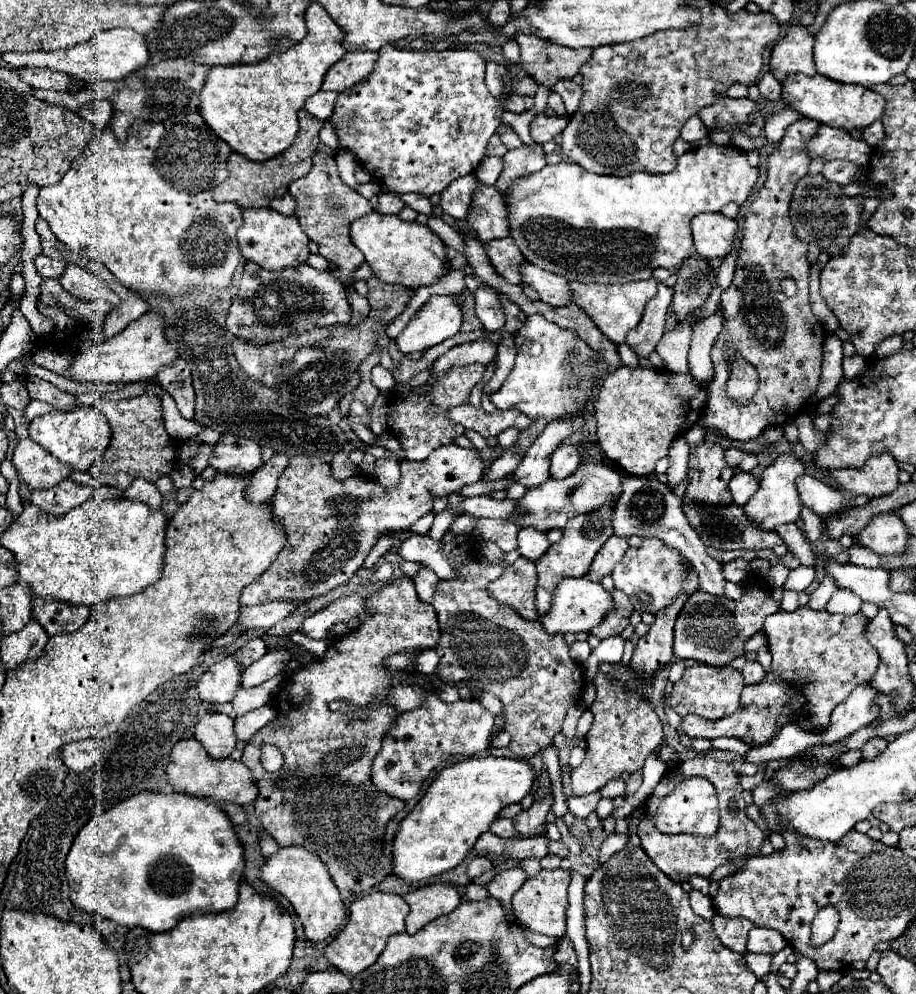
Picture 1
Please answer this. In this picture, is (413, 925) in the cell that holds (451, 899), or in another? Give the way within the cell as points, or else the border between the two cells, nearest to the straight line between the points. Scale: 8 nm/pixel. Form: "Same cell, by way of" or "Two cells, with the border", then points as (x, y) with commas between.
Same cell, by way of (434, 909)

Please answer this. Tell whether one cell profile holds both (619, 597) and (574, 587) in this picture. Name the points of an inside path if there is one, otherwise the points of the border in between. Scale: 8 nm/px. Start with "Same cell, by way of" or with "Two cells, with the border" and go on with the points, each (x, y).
Two cells, with the border (590, 633), (614, 608), (614, 600), (611, 593)

